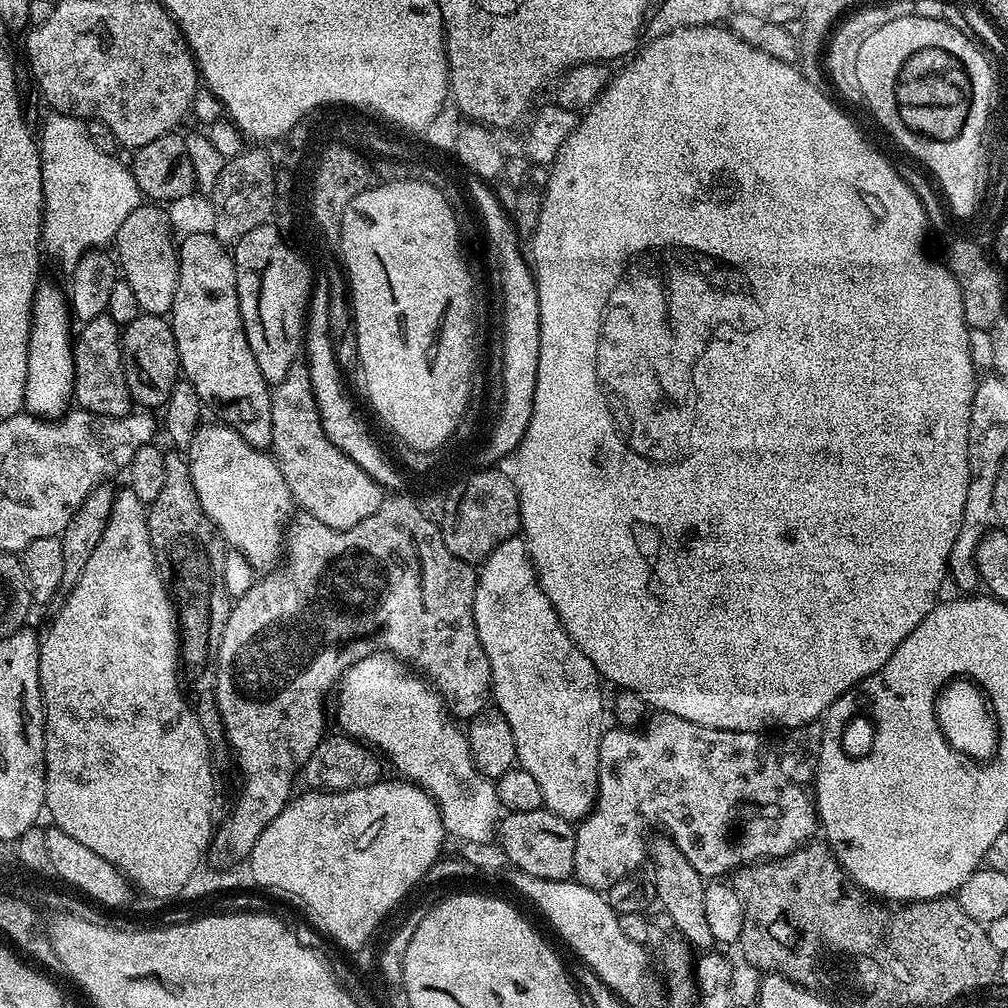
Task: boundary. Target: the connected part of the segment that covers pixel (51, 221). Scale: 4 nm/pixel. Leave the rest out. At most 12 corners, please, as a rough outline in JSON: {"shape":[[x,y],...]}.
{"shape":[[85,121],[38,128],[42,240],[64,270],[142,202]]}

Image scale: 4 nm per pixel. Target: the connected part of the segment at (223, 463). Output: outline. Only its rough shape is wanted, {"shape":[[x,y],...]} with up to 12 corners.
{"shape":[[227,424],[186,447],[229,549],[275,569],[294,512],[275,456]]}

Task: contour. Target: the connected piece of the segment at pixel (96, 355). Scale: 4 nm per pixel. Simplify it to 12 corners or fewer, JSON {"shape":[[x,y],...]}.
{"shape":[[85,320],[72,341],[75,403],[96,416],[134,408],[121,325]]}

